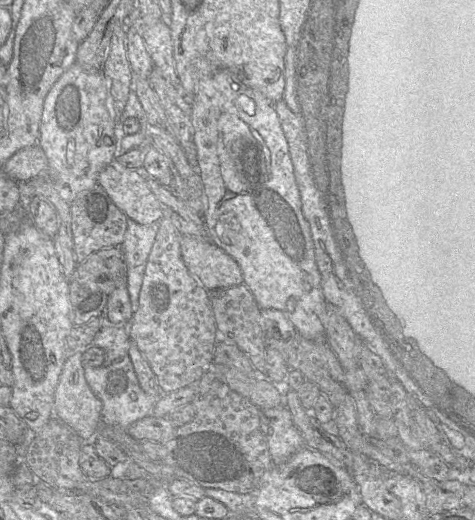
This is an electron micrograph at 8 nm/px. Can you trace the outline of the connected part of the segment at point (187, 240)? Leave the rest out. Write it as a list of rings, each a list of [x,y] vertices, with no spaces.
[[[183,235],[181,256],[190,274],[207,290],[243,284],[238,263],[210,240]]]

